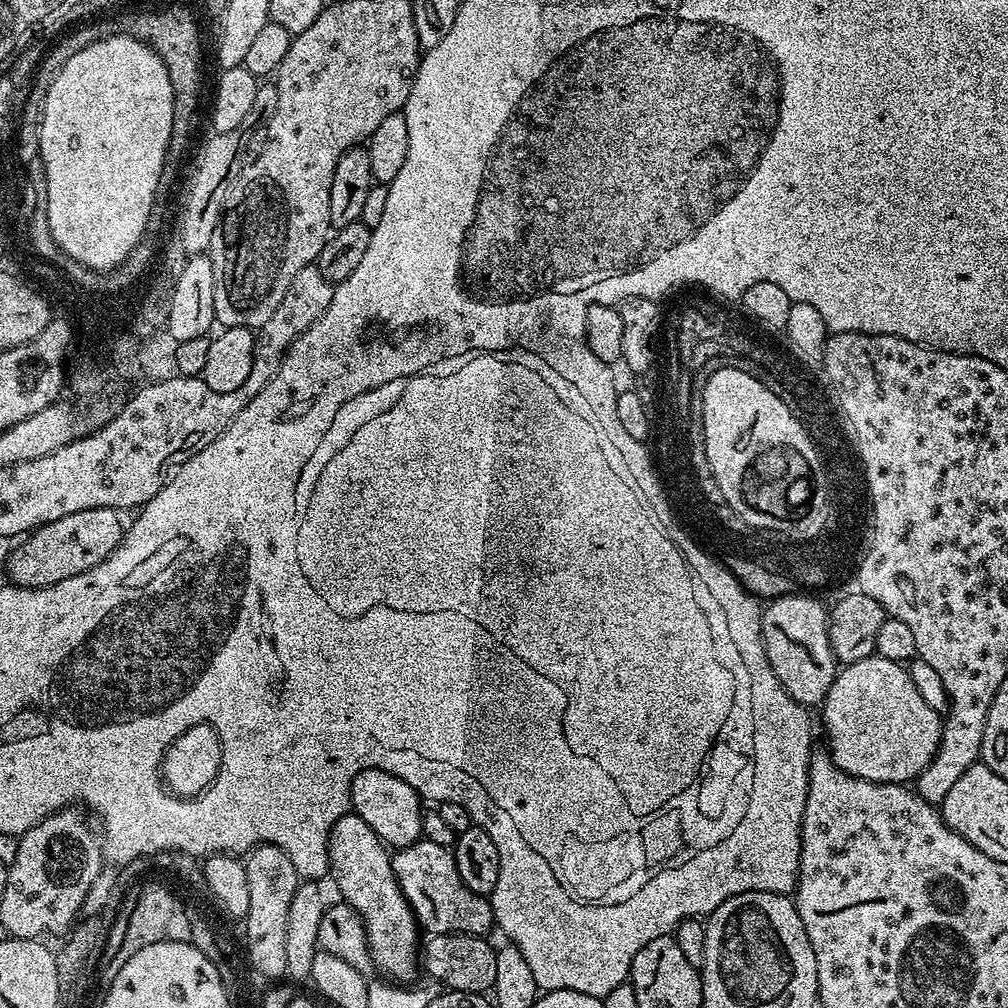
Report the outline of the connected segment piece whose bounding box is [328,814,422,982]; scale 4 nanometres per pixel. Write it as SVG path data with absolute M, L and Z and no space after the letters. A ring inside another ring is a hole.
M349 814L334 822L328 835L328 870L330 880L336 883L336 888L340 891L339 899L351 906L362 918L375 971L392 982L412 982L410 980L415 978L416 968L418 972L422 964L422 929L416 923L416 916L394 878L389 849L378 838L378 834L374 834L374 830L362 822L360 816Z

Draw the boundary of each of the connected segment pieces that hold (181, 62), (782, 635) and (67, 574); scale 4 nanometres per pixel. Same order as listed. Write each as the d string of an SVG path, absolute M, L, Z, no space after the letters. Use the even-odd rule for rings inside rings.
M164 8L161 12L128 12L125 16L114 17L113 20L100 20L97 24L88 24L85 28L76 28L69 36L62 37L49 52L47 49L43 53L40 67L36 70L32 82L32 92L28 96L32 100L32 108L27 108L28 112L32 112L32 116L28 116L28 120L32 120L32 124L28 124L28 128L36 128L36 104L40 104L40 96L46 96L44 88L50 90L50 86L56 75L62 70L62 66L66 66L66 62L71 56L78 54L78 50L86 50L86 46L90 46L99 40L105 40L108 36L133 36L135 40L141 40L143 44L150 45L162 58L162 62L170 74L170 90L174 94L172 133L170 134L168 147L172 149L172 173L179 177L184 164L184 151L187 150L188 139L192 136L192 123L195 122L196 111L200 108L200 28L196 25L196 20L192 17L192 12L188 8Z
M812 594L781 595L767 601L761 611L762 638L766 658L782 686L799 704L823 705L838 671L838 661L828 637L827 607L823 608Z
M95 508L94 510L78 510L78 514L66 514L66 518L58 518L54 522L34 528L19 541L20 544L8 556L8 576L17 588L44 588L47 584L62 582L62 578L70 578L74 574L82 574L112 553L124 538L126 524L120 521L121 513L114 508Z

